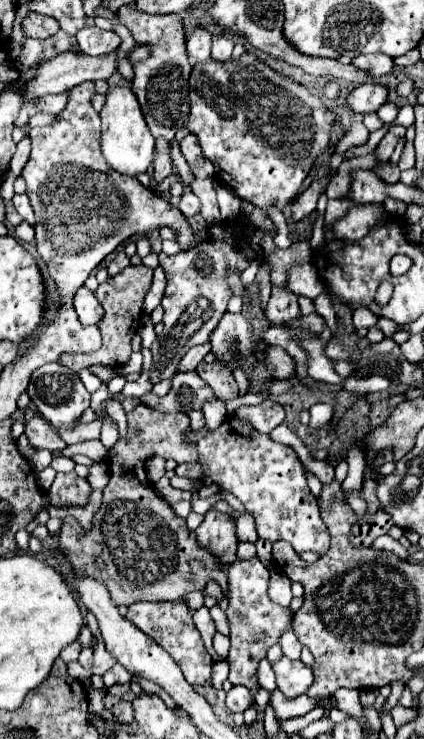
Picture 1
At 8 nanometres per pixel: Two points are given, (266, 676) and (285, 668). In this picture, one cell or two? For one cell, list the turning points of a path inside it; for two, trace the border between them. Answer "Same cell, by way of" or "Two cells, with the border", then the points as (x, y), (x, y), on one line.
Two cells, with the border (272, 664), (274, 673), (276, 673), (276, 683), (278, 684), (278, 688)

